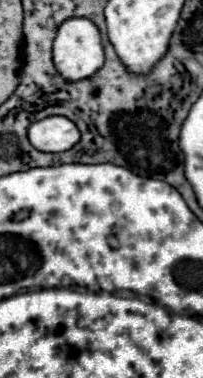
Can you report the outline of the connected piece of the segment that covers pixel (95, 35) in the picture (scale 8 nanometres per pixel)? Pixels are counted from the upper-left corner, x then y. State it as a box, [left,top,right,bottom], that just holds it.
[53,18,103,80]

